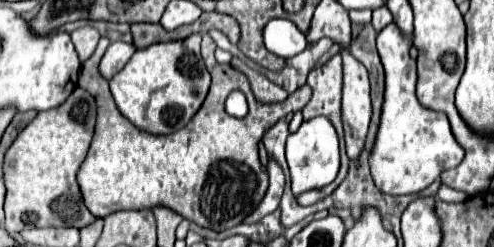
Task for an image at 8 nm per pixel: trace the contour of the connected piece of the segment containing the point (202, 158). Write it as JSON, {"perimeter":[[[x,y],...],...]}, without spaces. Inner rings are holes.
{"perimeter":[[[203,33],[201,55],[213,77],[205,103],[185,129],[175,131],[173,135],[149,135],[119,113],[109,83],[97,73],[97,65],[107,45],[109,39],[101,37],[95,53],[83,63],[79,73],[79,87],[93,93],[97,101],[95,137],[85,163],[77,173],[87,209],[103,219],[113,211],[153,209],[161,205],[179,213],[183,219],[213,231],[225,231],[243,223],[245,217],[257,209],[269,187],[267,169],[259,161],[259,141],[279,119],[301,111],[303,105],[309,103],[311,87],[307,83],[301,85],[281,103],[257,103],[247,77],[229,65],[219,65],[215,61],[217,45],[209,33]],[[231,91],[241,91],[247,97],[247,117],[237,119],[225,111],[225,99]]]}

